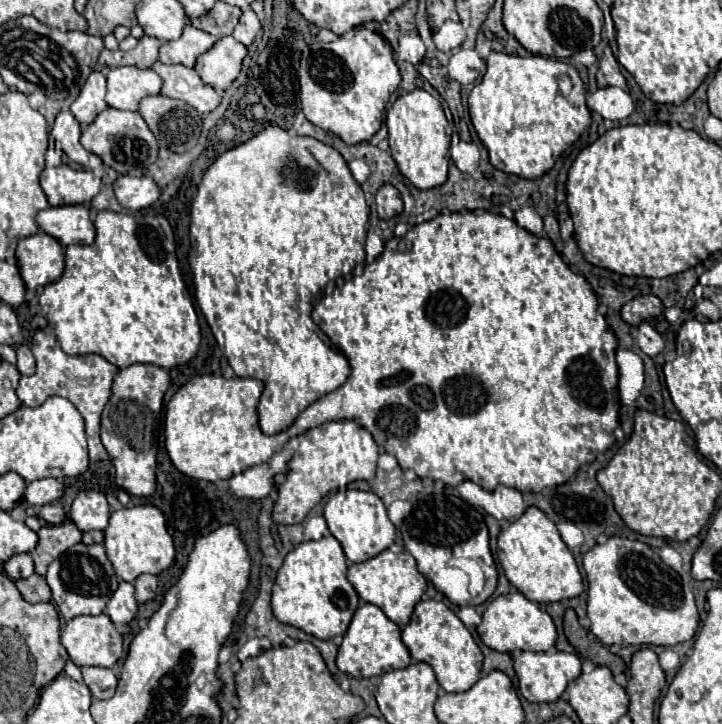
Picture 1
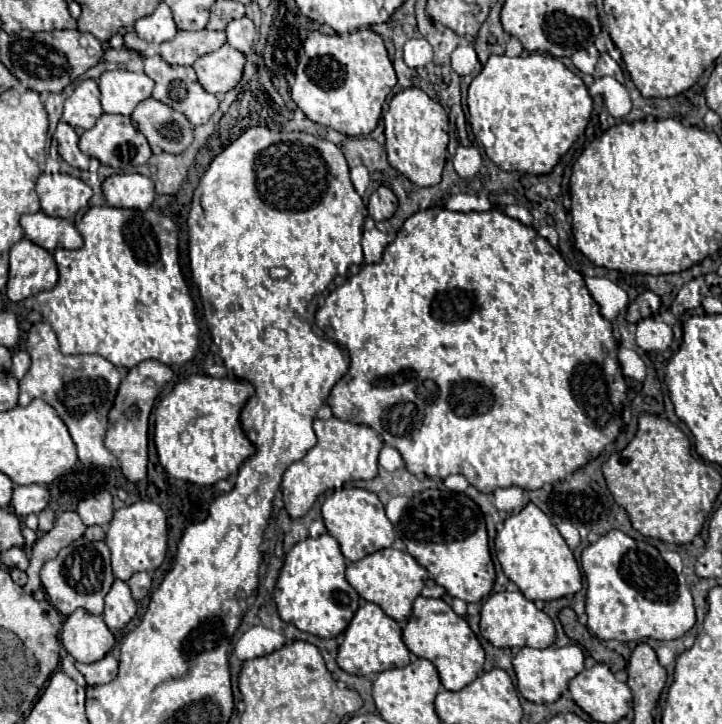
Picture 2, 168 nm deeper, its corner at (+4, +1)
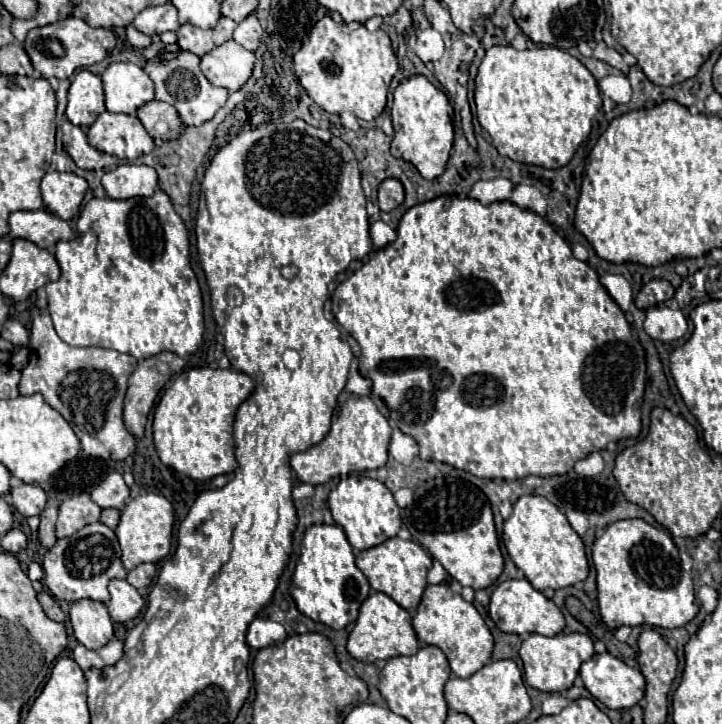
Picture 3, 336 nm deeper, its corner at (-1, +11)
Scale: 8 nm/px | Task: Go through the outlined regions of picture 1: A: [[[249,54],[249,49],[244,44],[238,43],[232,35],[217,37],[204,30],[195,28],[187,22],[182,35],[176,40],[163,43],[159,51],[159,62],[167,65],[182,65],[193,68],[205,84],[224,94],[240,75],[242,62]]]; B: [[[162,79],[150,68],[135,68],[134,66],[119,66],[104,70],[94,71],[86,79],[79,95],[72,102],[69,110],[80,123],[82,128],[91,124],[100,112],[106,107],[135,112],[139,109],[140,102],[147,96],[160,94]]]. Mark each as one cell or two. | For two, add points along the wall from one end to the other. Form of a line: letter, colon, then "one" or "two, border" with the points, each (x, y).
A: two, border (219, 37), (195, 60), (193, 67)
B: two, border (106, 72), (104, 75), (106, 79), (104, 99), (108, 106)

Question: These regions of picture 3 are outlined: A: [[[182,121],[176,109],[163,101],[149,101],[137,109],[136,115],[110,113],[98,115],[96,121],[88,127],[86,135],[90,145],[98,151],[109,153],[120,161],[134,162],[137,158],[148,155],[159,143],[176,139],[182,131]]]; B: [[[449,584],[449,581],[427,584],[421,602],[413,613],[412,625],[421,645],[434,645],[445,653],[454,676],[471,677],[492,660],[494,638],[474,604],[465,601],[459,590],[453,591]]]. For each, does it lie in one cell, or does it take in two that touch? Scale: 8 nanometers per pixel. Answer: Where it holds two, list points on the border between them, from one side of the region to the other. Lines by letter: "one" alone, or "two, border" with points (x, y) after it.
A: two, border (136, 115), (146, 132), (157, 144)
B: one

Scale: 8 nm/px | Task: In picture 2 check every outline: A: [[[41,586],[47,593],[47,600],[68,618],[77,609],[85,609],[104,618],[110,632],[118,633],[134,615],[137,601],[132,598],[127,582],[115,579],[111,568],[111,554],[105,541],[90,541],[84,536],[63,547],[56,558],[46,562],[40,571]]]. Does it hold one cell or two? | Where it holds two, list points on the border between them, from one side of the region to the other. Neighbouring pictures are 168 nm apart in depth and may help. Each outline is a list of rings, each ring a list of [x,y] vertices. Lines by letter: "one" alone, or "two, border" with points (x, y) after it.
A: two, border (115, 579), (104, 597), (102, 613)

